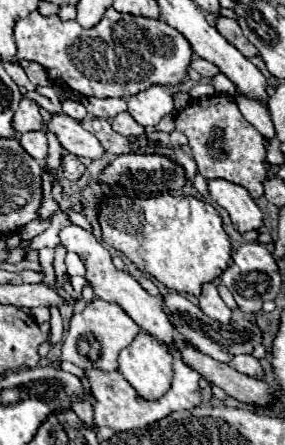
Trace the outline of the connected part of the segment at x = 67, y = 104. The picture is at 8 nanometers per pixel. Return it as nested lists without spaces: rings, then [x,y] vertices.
[[[64,100],[62,102],[62,112],[68,114],[70,118],[74,118],[74,120],[84,120],[86,114],[88,114],[86,108],[78,100]]]

